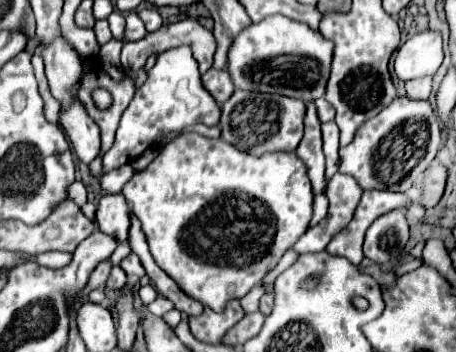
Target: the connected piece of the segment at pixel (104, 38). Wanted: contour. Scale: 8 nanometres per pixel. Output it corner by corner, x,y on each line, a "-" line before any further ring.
97,20
95,26
93,26
93,30
95,30
95,36
97,36
97,44
99,44
99,46
103,46
105,42
109,42
109,40
113,38
107,20

